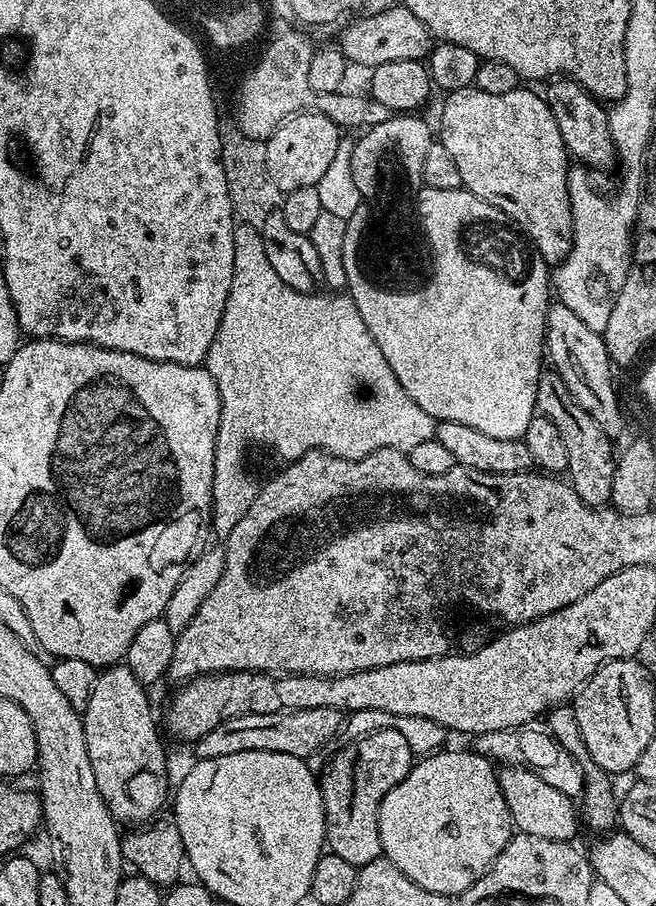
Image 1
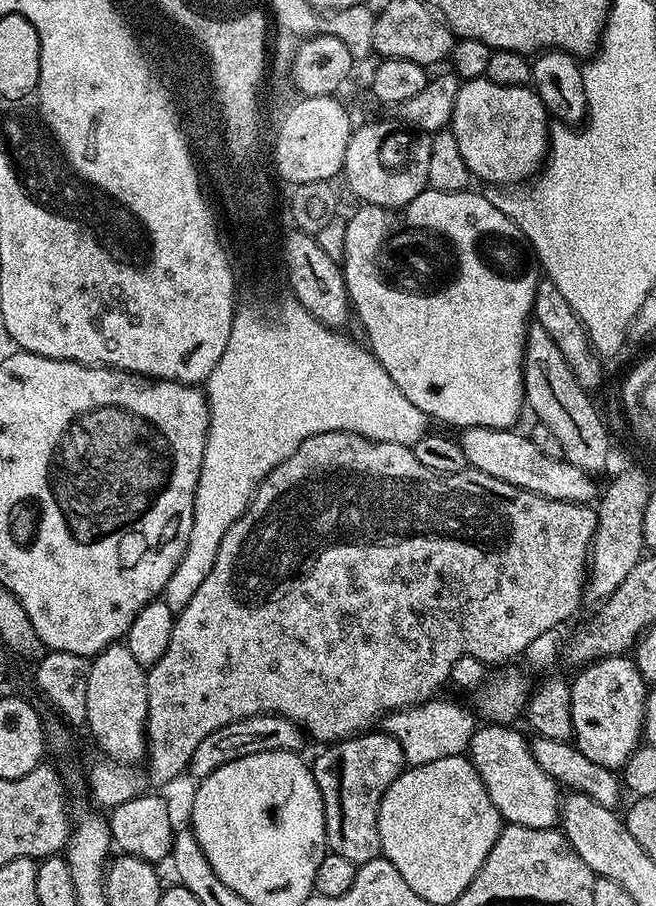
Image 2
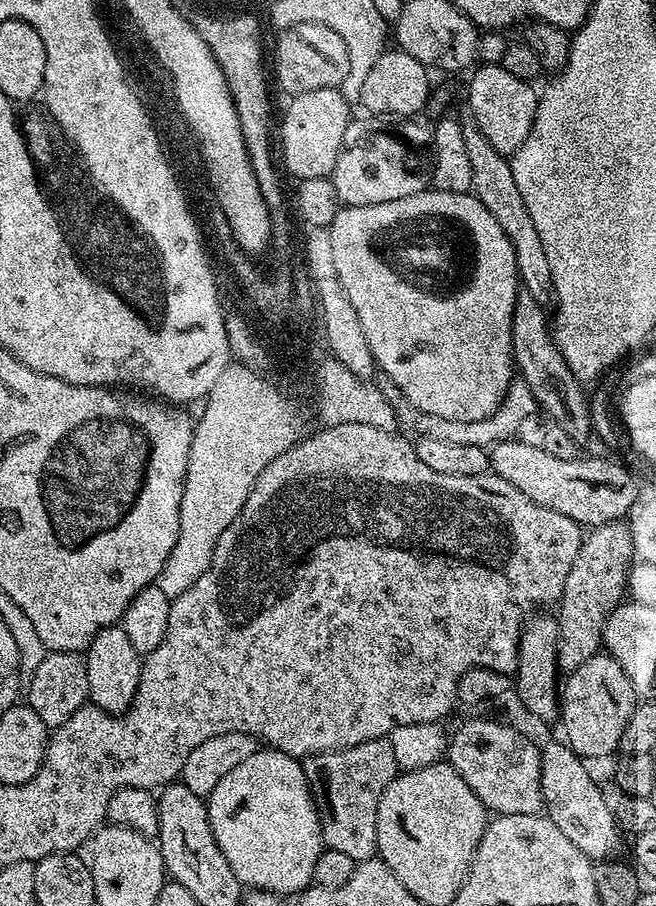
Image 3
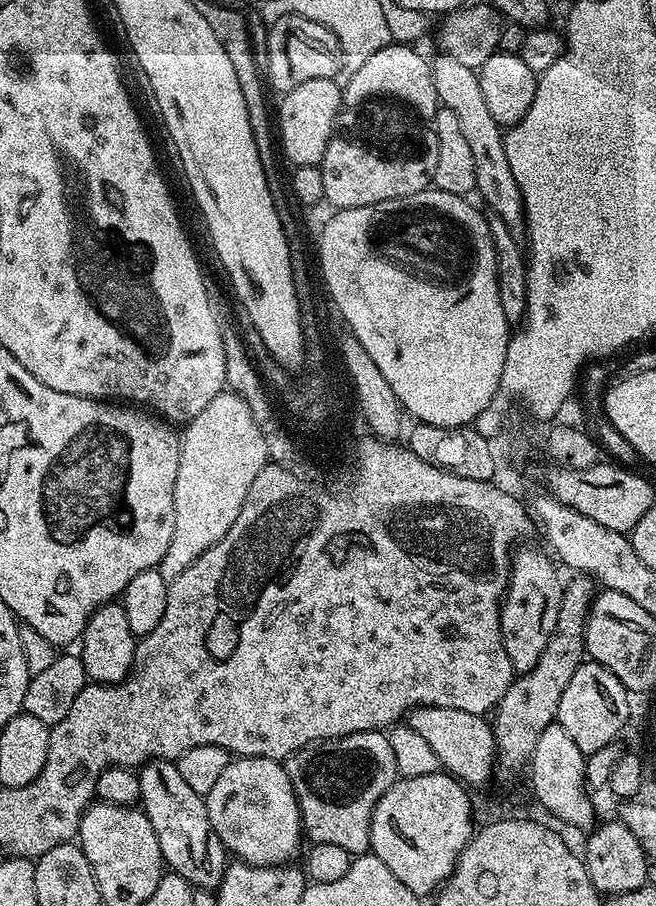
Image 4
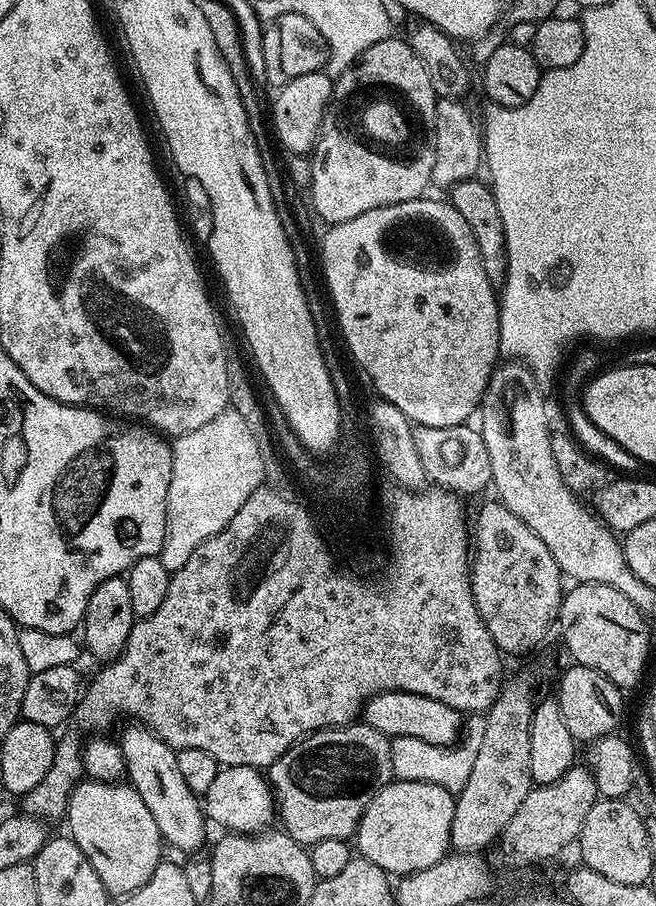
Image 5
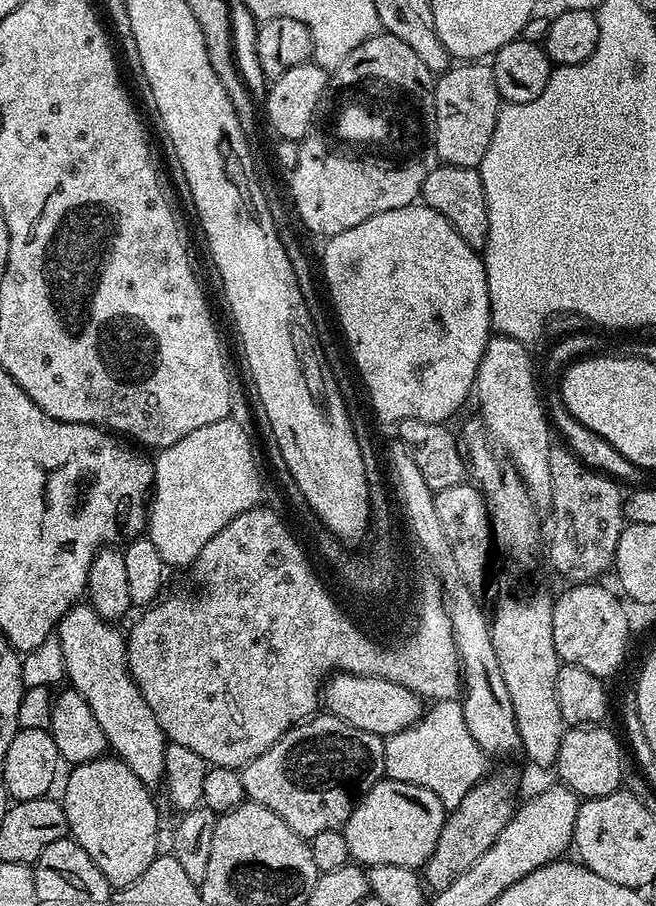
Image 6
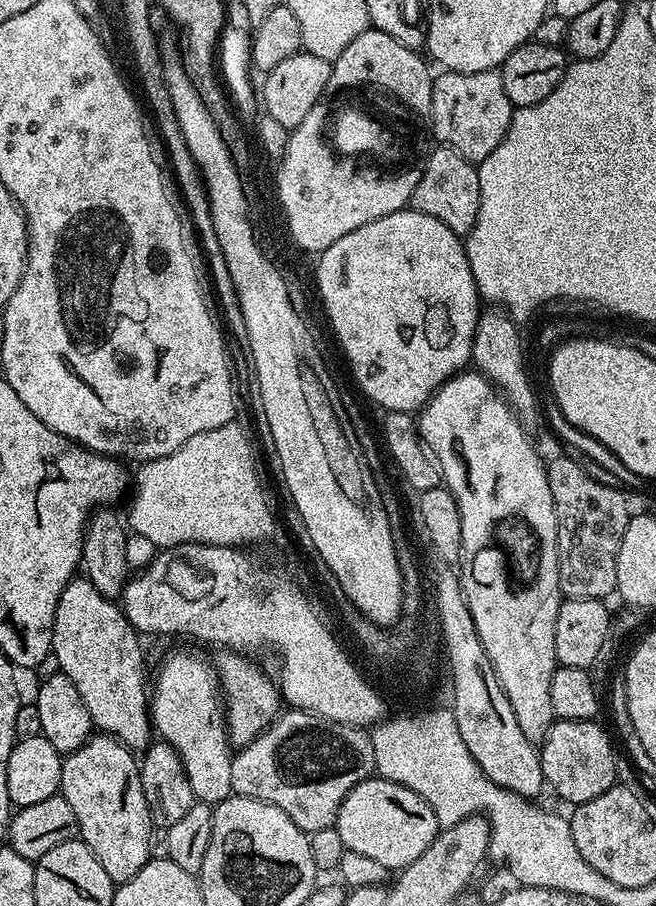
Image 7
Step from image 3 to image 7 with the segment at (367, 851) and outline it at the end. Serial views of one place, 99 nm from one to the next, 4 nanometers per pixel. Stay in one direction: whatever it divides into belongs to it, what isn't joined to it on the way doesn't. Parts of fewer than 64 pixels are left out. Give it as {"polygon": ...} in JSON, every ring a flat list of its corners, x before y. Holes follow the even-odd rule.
{"polygon":[[284,710,268,725,268,729,254,738,232,757,230,786,237,796,258,798,286,810,286,814,303,832,326,830,336,823,336,815,350,790,364,780,373,779,376,770,371,735,354,724,330,722,303,710]]}

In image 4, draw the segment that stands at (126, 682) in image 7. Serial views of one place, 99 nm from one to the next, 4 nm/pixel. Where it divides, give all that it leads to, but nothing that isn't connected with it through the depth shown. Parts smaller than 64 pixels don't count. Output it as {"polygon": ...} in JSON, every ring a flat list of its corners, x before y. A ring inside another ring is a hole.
{"polygon":[[149,760,138,772,142,811,150,818,154,834,158,834,158,850,162,850,165,865,200,890,215,890,224,883,224,869,230,860,224,844,208,821,205,797,194,794,178,774,171,760]]}

